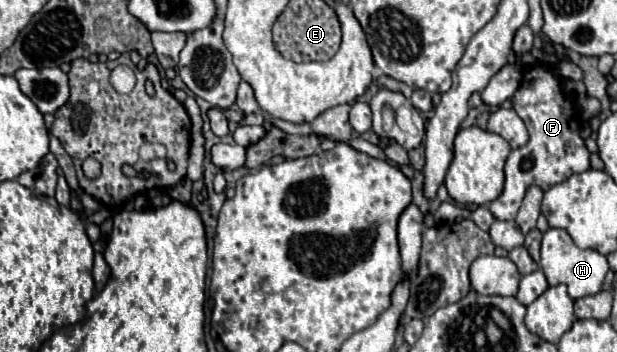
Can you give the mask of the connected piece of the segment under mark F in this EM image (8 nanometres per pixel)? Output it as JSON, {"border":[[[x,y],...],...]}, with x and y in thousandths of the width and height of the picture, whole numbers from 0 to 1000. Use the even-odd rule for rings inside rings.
{"border":[[[872,182],[872,188],[862,188],[859,199],[853,199],[846,233],[843,233],[843,250],[836,256],[836,267],[830,273],[830,295],[833,295],[833,313],[836,324],[849,341],[856,375],[859,375],[859,398],[840,420],[836,432],[827,432],[823,455],[820,455],[820,523],[817,523],[817,545],[810,551],[807,568],[801,568],[791,591],[794,602],[807,619],[807,625],[833,625],[836,608],[840,608],[840,591],[846,580],[846,563],[853,551],[853,540],[859,528],[872,528],[878,534],[882,545],[914,511],[921,511],[927,494],[934,489],[950,489],[956,483],[956,432],[940,386],[940,335],[937,335],[937,318],[934,318],[934,295],[930,284],[914,261],[914,239],[921,227],[911,222],[898,193],[885,188],[885,182]]]}

